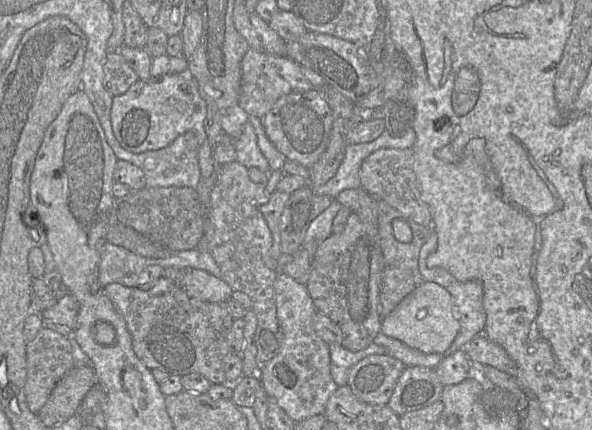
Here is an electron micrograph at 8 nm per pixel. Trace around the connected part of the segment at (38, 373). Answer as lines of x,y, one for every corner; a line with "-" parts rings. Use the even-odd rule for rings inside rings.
42,326
35,338
26,345
26,359
27,377
24,392
29,410
37,414
56,384
74,367
72,347
67,337

